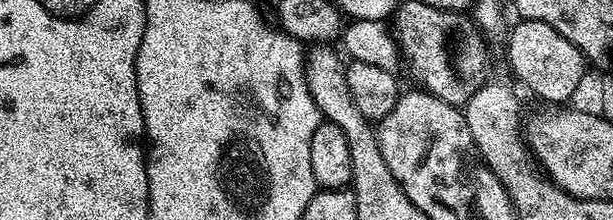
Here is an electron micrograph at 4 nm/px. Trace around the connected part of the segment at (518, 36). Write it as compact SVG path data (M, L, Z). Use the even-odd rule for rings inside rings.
M522 19L518 21L508 41L508 59L515 75L540 98L552 105L562 105L582 83L588 70L583 55L566 37L542 21Z

